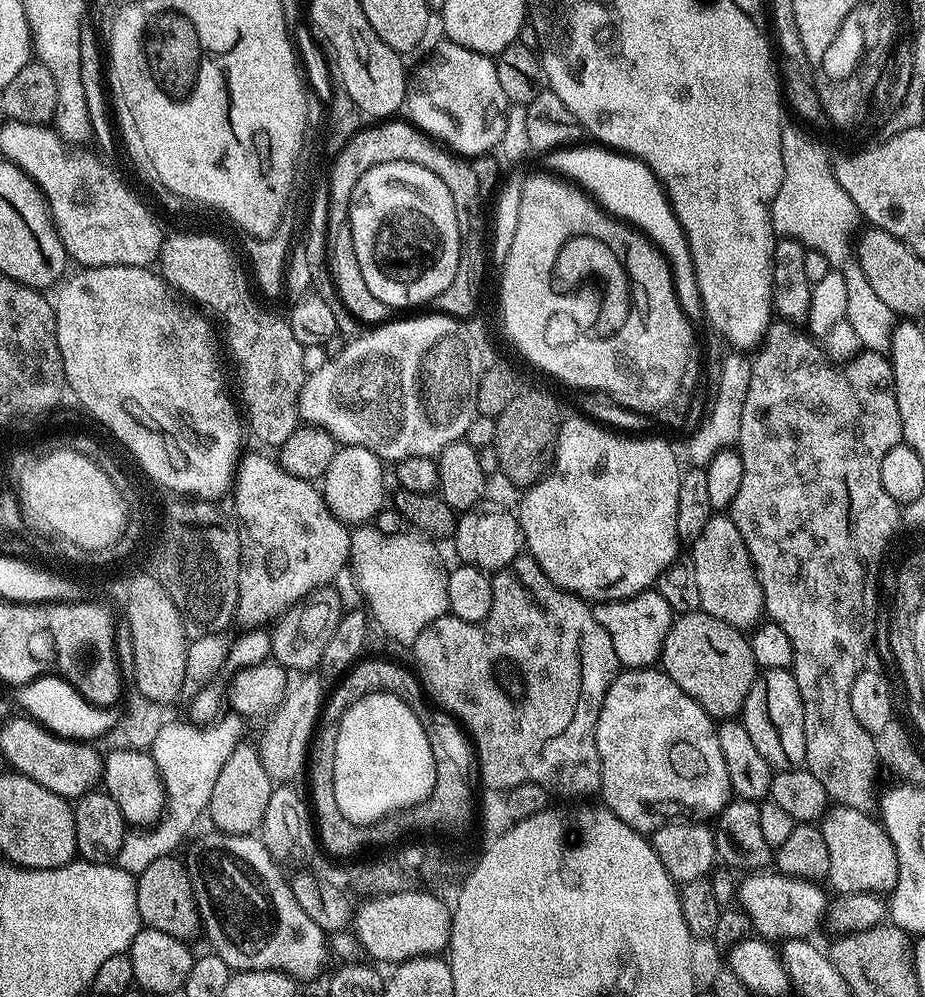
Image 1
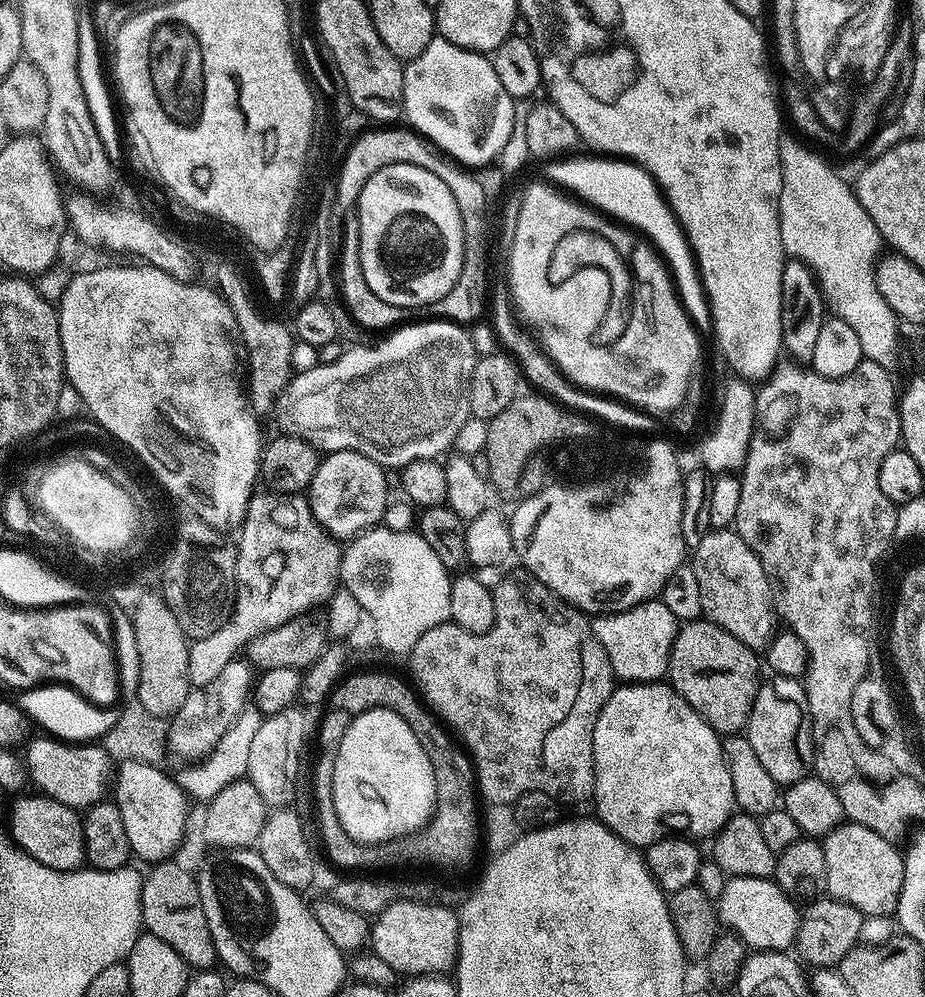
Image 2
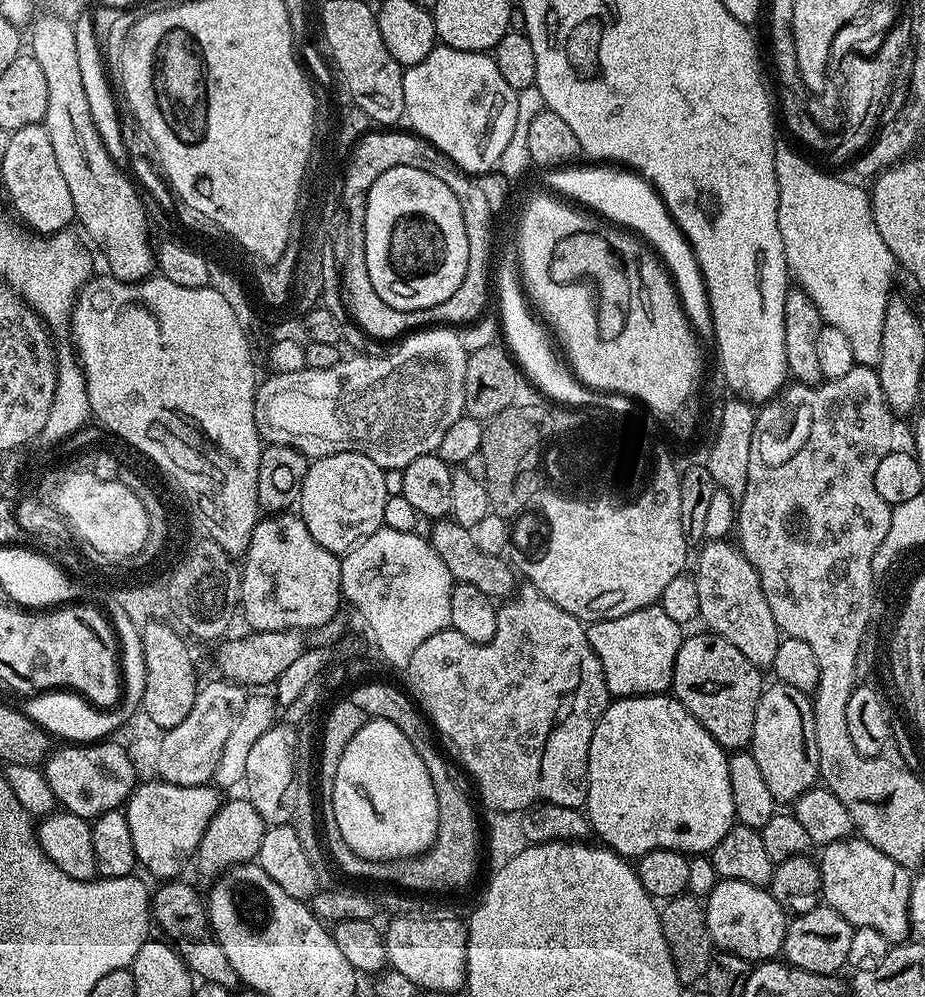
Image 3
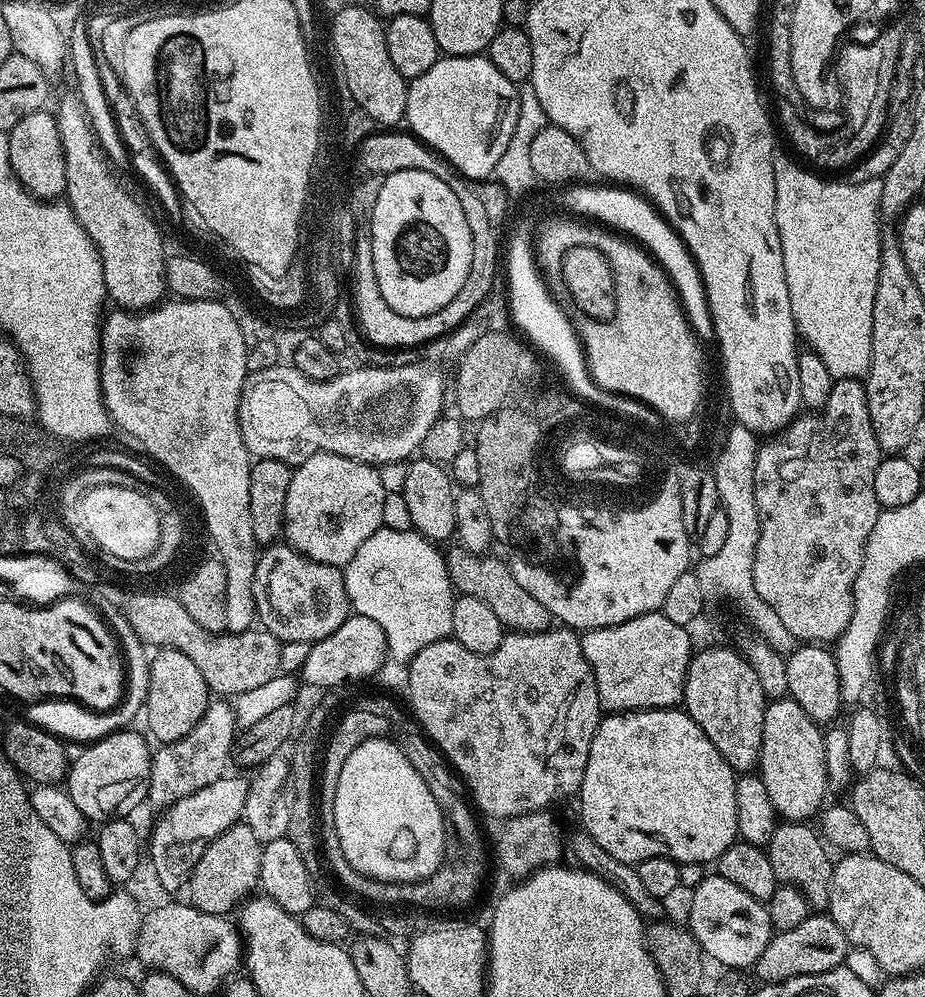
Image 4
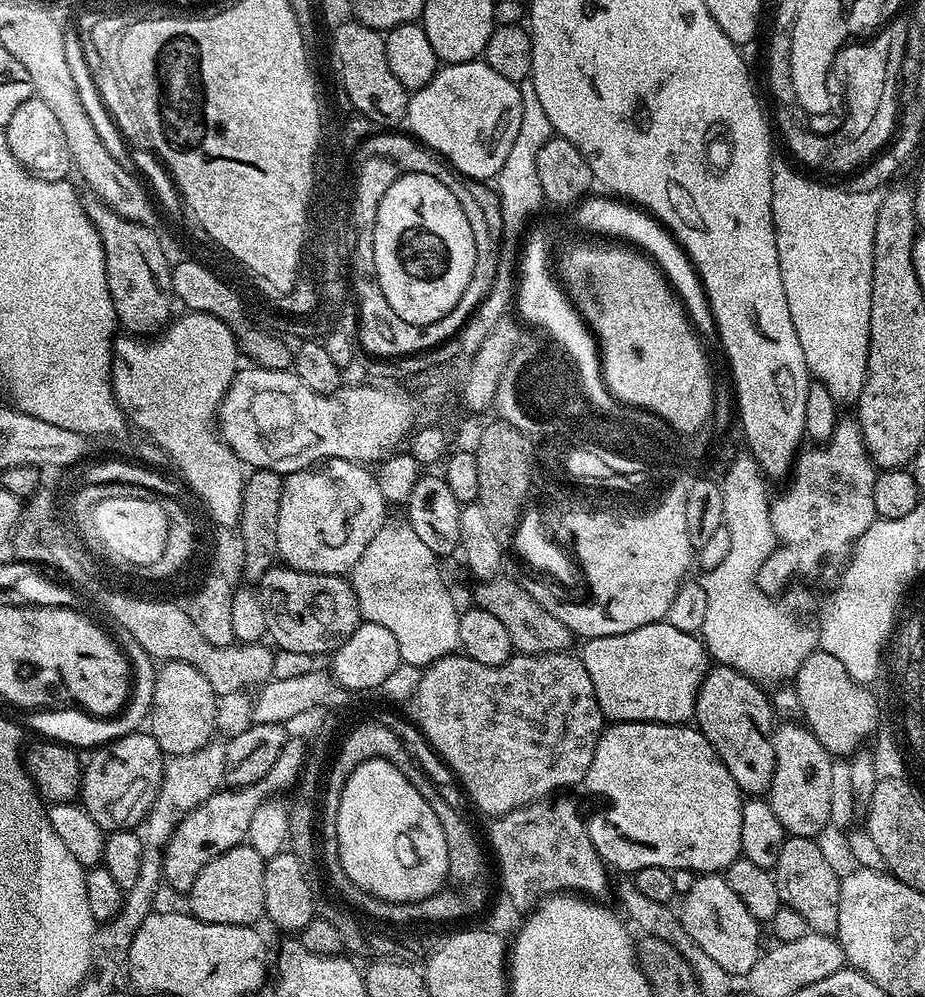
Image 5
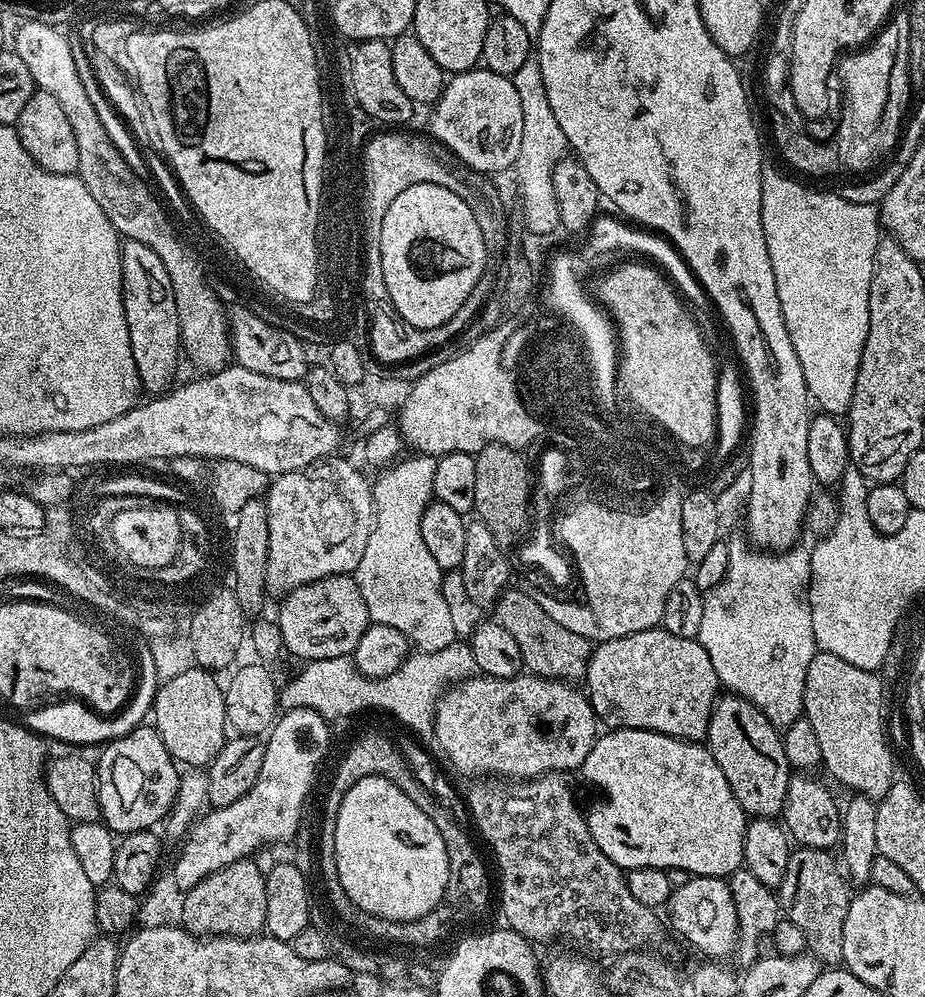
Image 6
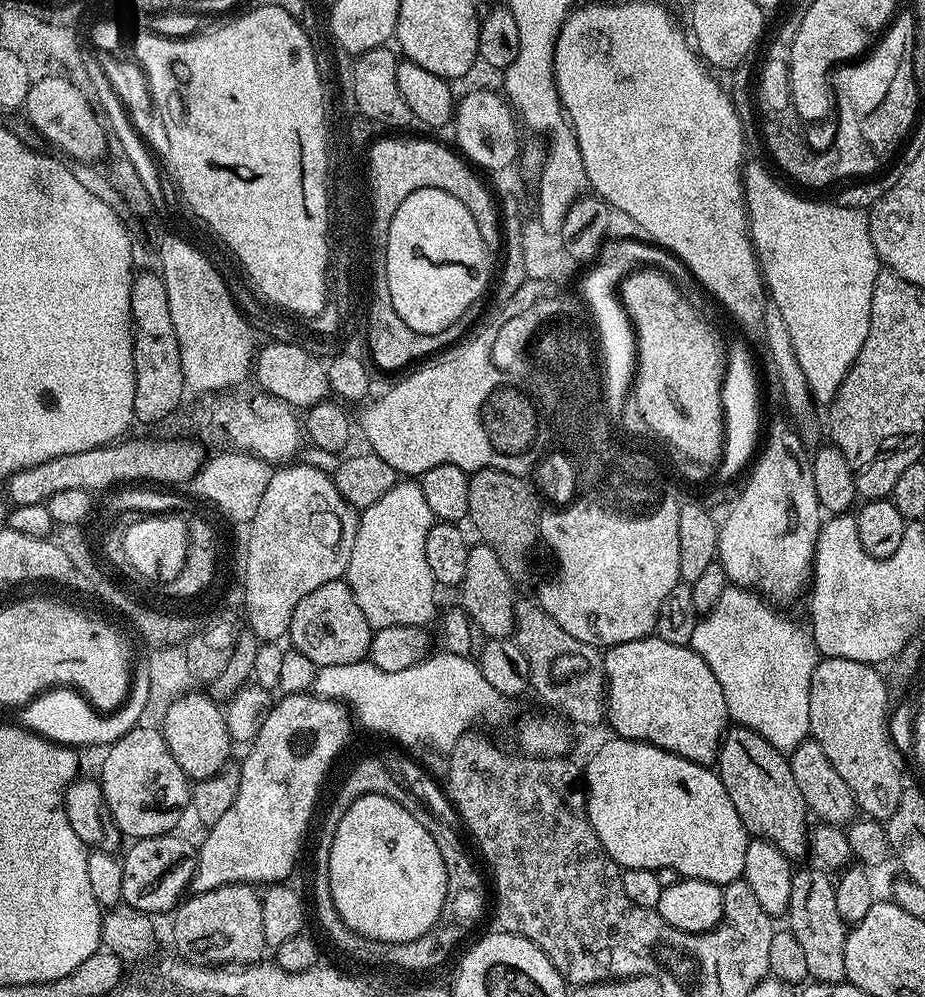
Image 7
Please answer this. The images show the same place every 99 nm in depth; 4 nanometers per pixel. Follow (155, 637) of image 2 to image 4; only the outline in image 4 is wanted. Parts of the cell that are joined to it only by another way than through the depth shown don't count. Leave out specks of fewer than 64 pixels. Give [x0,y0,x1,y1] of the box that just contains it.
[142,648,210,745]

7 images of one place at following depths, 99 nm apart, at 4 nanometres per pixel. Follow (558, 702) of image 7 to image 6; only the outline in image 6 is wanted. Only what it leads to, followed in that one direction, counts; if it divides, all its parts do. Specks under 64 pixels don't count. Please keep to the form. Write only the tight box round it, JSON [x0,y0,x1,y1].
[494,587,593,682]

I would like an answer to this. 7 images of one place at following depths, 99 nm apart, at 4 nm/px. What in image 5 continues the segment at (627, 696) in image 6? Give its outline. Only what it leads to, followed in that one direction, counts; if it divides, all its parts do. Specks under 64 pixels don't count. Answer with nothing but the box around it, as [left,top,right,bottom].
[582,622,710,724]

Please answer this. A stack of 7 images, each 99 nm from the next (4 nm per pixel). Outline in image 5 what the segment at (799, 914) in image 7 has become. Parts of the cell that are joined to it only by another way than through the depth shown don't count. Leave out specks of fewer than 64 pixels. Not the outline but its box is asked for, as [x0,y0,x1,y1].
[774,836,841,935]

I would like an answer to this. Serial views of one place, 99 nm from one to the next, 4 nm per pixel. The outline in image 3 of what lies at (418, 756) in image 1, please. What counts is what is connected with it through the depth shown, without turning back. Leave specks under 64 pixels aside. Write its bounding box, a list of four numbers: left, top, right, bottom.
[332,718,438,860]

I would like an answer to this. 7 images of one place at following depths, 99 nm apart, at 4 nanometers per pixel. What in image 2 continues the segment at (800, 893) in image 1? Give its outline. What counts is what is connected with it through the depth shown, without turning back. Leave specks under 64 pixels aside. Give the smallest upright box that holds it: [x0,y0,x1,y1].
[718,876,802,952]

